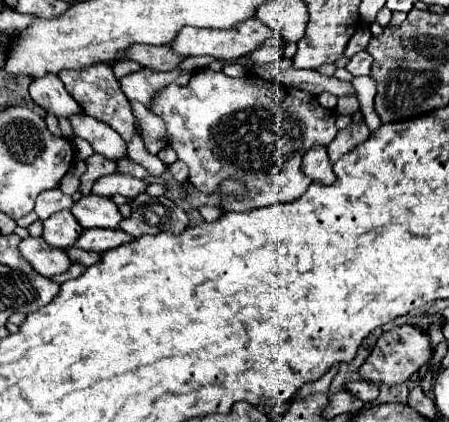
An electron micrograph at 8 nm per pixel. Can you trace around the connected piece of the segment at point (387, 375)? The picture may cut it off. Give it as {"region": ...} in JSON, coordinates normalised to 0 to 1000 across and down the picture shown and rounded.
{"region":[[[889,770],[871,784],[857,784],[844,803],[840,818],[831,822],[826,841],[813,851],[813,860],[800,870],[800,889],[813,903],[840,908],[840,912],[889,912],[902,908],[920,884],[929,884],[942,865],[951,865],[964,846],[964,822],[955,808],[955,794],[933,780],[929,770]]]}

